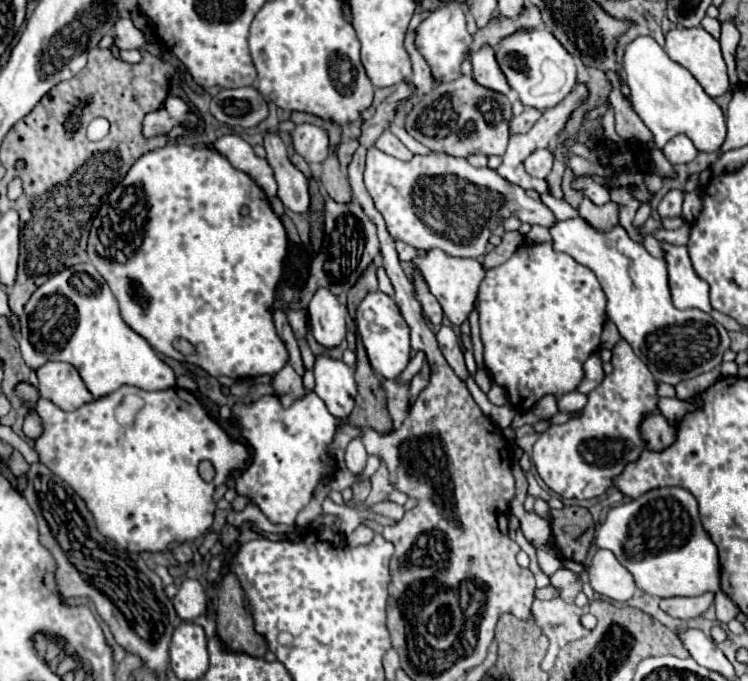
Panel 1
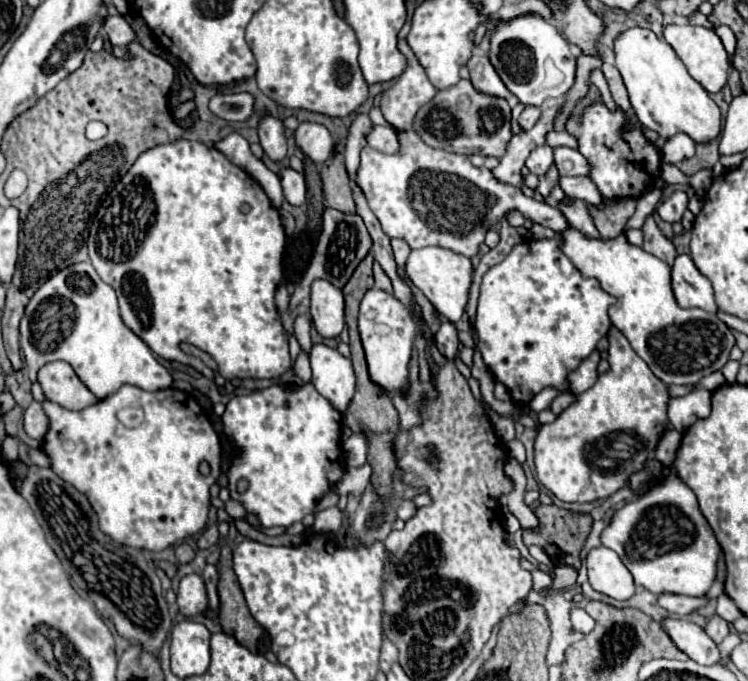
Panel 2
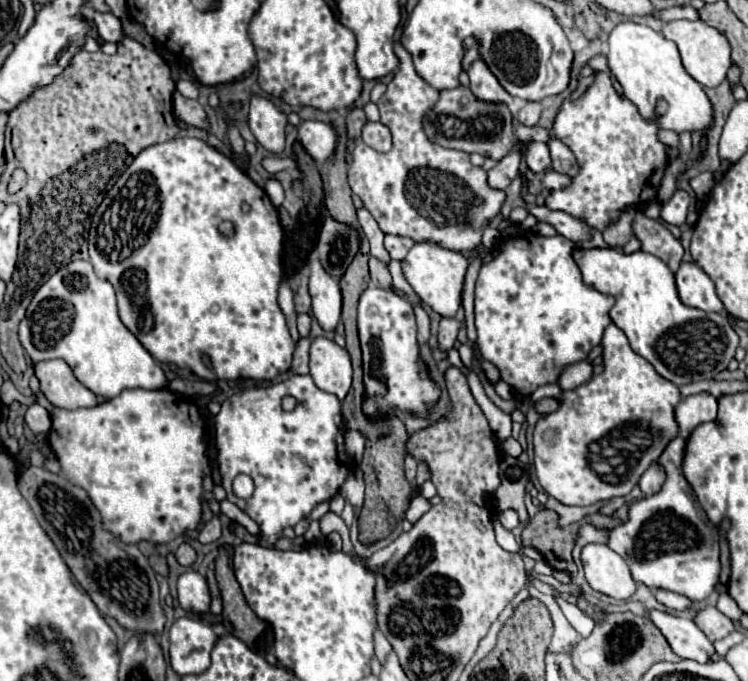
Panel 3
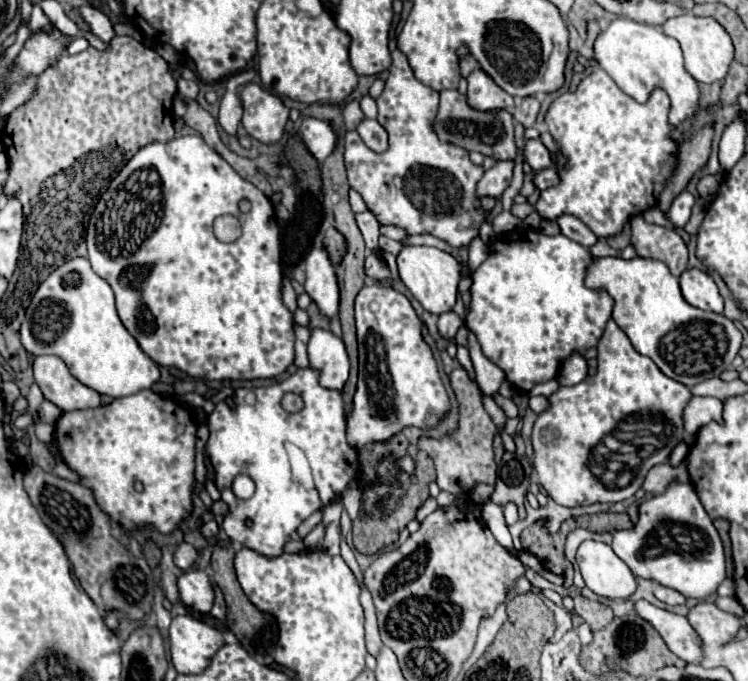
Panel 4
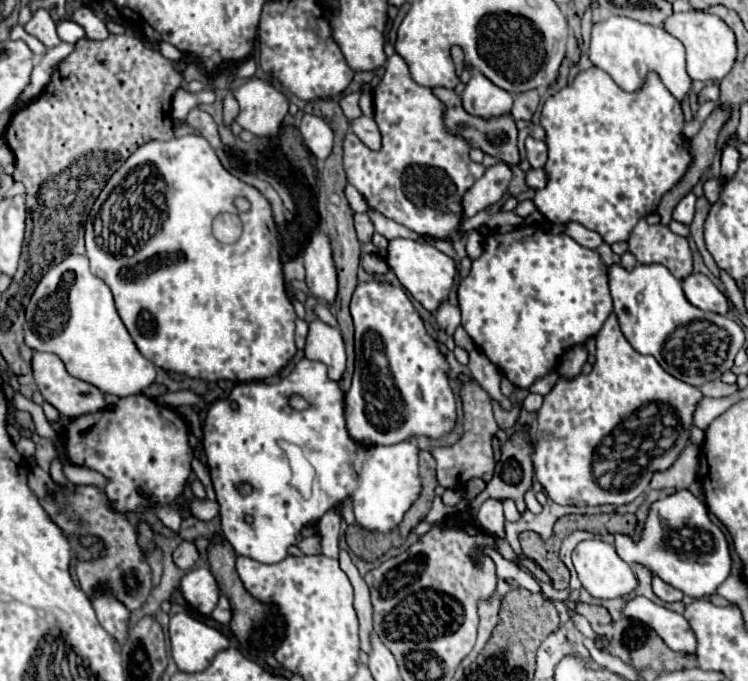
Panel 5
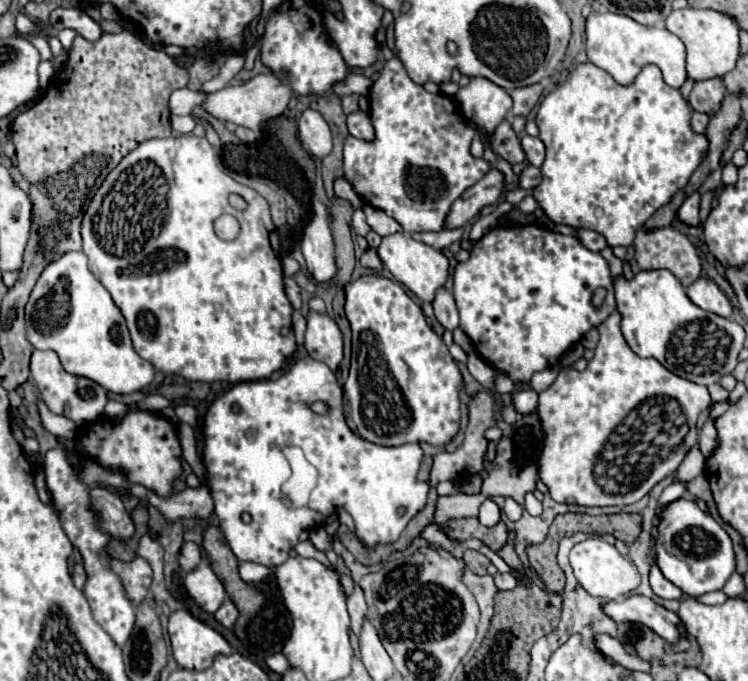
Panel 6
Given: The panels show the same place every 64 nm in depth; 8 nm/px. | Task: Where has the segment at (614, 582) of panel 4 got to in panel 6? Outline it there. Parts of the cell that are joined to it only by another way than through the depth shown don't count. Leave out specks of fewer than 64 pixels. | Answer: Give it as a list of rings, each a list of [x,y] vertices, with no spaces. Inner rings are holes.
[[[590,538],[590,540],[576,544],[570,552],[570,566],[580,586],[592,596],[600,596],[606,600],[618,600],[640,586],[638,568],[628,558],[624,558],[612,544],[600,538]]]

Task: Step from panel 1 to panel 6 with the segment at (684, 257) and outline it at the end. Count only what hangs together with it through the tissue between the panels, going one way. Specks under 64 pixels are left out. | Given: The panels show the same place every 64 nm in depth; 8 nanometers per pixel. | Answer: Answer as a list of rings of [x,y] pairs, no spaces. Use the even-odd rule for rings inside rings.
[[[700,278],[698,282],[694,282],[686,290],[686,294],[696,306],[700,306],[706,312],[714,312],[714,314],[724,316],[724,318],[732,316],[732,304],[724,296],[724,292],[708,278]]]

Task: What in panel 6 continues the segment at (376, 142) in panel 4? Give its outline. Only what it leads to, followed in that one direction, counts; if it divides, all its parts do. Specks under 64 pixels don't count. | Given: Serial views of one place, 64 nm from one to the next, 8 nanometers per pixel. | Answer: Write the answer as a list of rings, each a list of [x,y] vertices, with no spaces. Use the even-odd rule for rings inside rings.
[[[356,111],[347,116],[347,128],[350,136],[360,140],[374,138],[374,128],[370,124],[370,117],[363,111]]]

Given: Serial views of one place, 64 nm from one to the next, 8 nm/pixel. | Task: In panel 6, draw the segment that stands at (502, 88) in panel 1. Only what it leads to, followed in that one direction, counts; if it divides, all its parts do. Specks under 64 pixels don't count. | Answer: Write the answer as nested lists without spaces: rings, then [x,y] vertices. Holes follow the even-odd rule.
[[[472,78],[468,86],[458,90],[456,102],[464,118],[486,134],[492,134],[506,120],[512,106],[508,92],[486,78]]]

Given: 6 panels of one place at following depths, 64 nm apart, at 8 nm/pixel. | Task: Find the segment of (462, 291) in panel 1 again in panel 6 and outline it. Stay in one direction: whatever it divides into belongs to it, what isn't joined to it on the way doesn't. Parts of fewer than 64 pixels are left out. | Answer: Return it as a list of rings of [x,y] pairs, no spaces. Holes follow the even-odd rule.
[[[394,232],[382,238],[380,246],[378,246],[378,256],[382,260],[382,264],[390,270],[390,274],[404,284],[406,288],[410,288],[420,300],[424,302],[432,302],[434,300],[434,292],[446,284],[448,280],[448,258],[434,250],[432,246],[414,240],[410,234],[402,234],[402,232]]]

